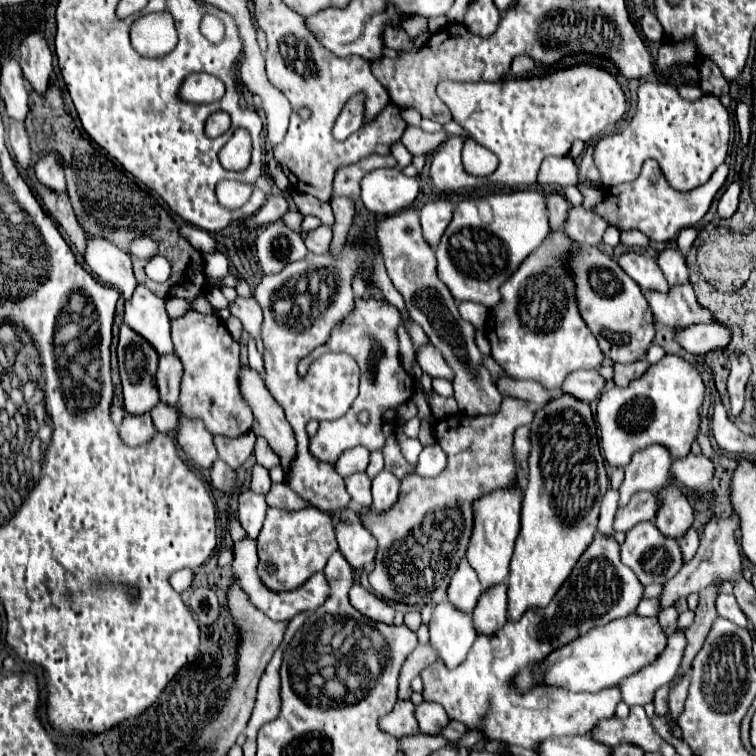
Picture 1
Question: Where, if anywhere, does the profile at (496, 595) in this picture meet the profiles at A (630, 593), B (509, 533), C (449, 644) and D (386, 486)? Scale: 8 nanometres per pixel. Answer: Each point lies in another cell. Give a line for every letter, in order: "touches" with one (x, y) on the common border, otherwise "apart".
A: touches (497, 632)
B: touches (493, 584)
C: touches (473, 624)
D: apart

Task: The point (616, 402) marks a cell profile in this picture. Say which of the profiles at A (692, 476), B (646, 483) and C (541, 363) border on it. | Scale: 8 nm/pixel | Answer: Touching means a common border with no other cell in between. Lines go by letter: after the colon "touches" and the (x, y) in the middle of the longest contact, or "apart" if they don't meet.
A: touches (682, 458)
B: touches (648, 447)
C: apart

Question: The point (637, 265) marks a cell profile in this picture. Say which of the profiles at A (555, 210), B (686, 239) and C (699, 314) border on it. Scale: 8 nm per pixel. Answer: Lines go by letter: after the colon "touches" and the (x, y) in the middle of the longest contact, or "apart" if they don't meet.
A: apart
B: apart
C: touches (657, 291)

